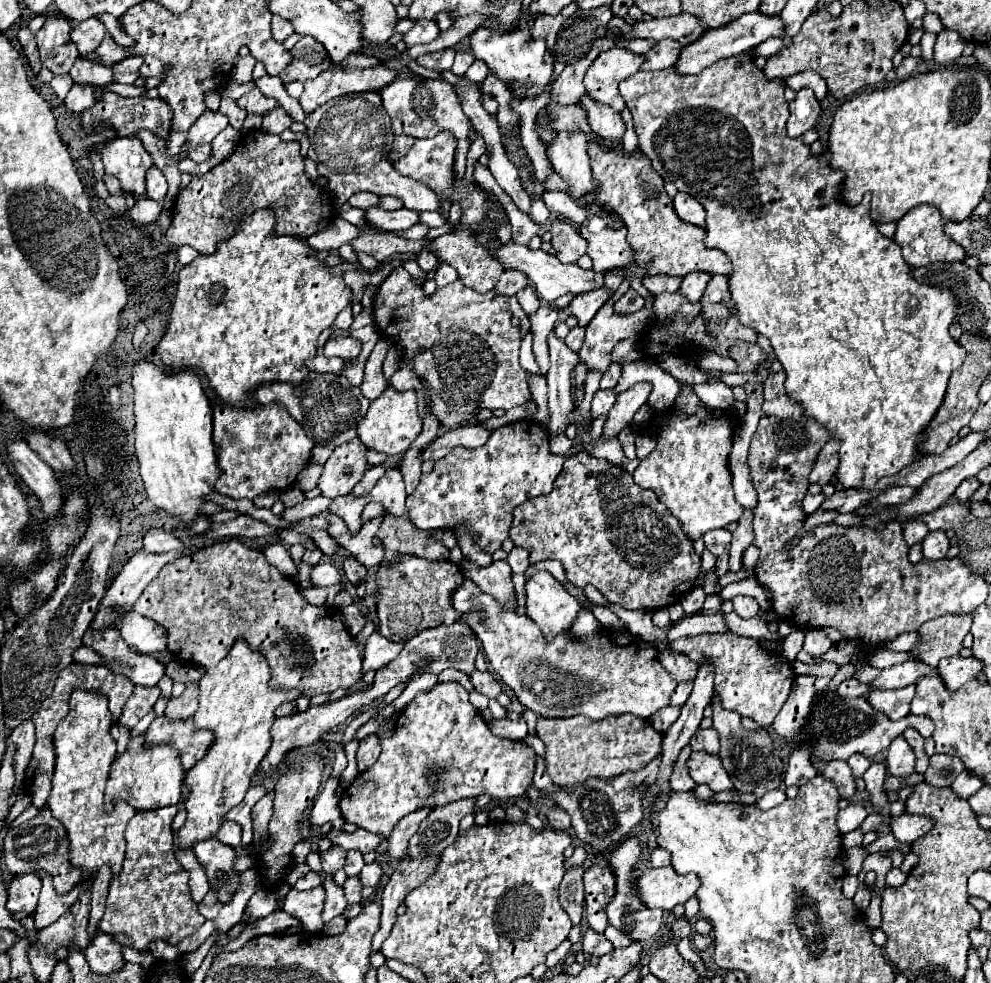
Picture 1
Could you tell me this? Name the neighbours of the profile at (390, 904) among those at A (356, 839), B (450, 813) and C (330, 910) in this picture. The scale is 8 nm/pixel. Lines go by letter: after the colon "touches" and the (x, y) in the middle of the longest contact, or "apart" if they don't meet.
A: apart
B: touches (421, 856)
C: apart

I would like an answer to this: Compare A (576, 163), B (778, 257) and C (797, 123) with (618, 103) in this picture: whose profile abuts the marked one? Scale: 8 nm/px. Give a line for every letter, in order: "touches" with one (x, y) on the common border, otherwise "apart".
A: apart
B: touches (620, 92)
C: apart

